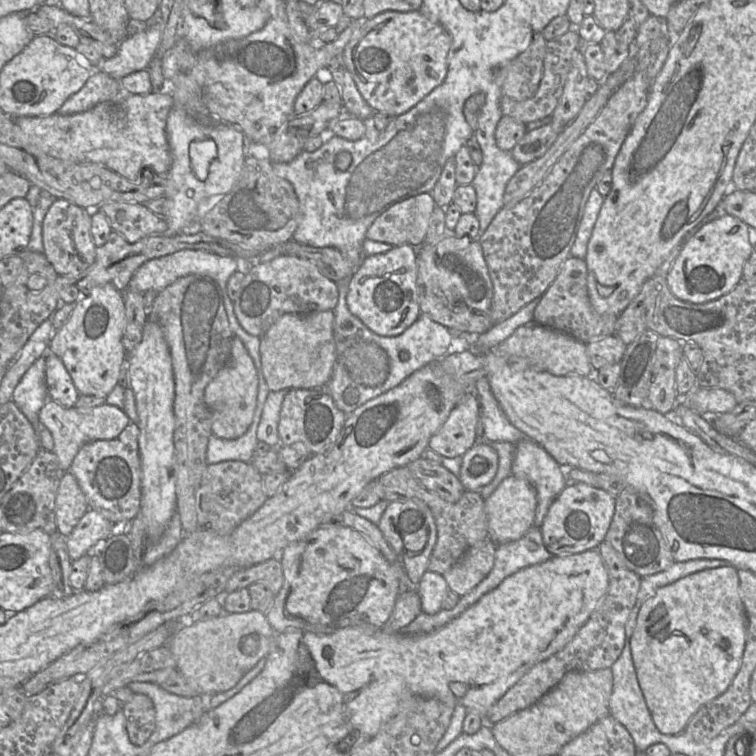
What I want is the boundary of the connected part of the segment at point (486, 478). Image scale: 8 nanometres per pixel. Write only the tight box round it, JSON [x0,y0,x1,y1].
[458,442,499,491]

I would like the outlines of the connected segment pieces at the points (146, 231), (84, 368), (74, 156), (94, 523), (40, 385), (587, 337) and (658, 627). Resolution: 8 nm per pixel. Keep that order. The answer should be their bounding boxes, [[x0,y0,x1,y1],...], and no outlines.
[[98,202,168,243],[48,284,127,397],[13,79,174,183],[67,508,113,563],[12,356,49,434],[533,257,618,343],[630,566,747,735]]

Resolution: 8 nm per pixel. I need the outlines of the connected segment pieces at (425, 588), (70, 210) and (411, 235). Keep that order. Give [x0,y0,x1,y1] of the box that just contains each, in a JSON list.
[[415,570,448,615],[42,198,96,275],[366,193,436,248]]

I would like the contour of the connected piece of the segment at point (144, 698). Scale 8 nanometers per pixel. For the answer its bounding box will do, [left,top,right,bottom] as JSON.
[122,693,155,745]

